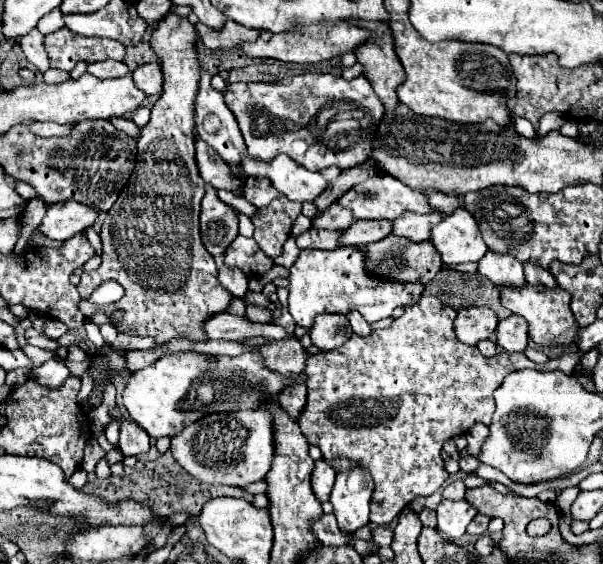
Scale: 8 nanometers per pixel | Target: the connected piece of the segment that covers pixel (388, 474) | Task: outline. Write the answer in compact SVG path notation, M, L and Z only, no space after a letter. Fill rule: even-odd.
M422 296L414 306L408 306L404 308L404 314L400 318L396 318L388 328L384 330L374 330L370 336L358 336L358 334L352 334L350 340L332 350L332 352L318 352L314 356L310 356L306 360L306 368L304 368L304 376L306 376L306 386L308 386L308 396L306 396L306 410L302 410L302 416L298 418L298 426L302 430L302 434L306 436L308 444L312 446L318 446L322 450L322 456L324 460L334 468L334 472L342 472L342 470L350 470L354 466L358 468L366 468L370 474L372 474L372 480L374 480L374 494L372 494L372 502L370 502L370 515L369 520L374 524L390 524L392 520L398 518L398 514L408 506L412 504L418 496L430 496L430 494L424 494L424 492L432 492L432 490L418 490L418 488L428 488L428 486L418 486L418 482L424 478L430 478L434 480L434 460L438 460L438 454L442 450L442 444L444 442L454 438L454 436L460 436L464 434L468 428L472 428L476 422L482 422L482 424L490 424L492 420L492 414L494 414L494 396L492 392L502 384L502 380L514 372L514 370L522 370L522 368L538 368L538 370L562 370L566 374L572 374L574 366L580 364L582 360L582 352L568 352L564 354L562 358L554 358L546 364L534 364L530 362L522 352L520 354L510 354L510 352L500 352L496 354L494 358L486 358L478 352L476 346L466 346L462 342L456 340L454 336L454 310L446 304L442 304L438 298L434 296Z

